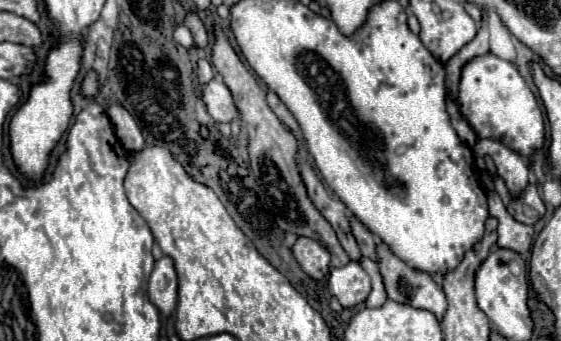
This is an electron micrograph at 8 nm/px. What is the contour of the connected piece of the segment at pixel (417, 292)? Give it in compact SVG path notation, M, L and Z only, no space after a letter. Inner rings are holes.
M379 242L379 244L377 244L377 264L379 264L379 272L381 272L381 276L383 276L383 284L385 284L387 298L391 298L391 300L395 300L395 302L401 302L401 304L409 304L409 306L413 306L413 308L429 310L429 312L433 312L439 320L443 318L443 312L447 310L447 298L445 298L443 288L439 288L439 286L435 284L435 280L431 278L431 274L411 268L407 262L403 262L401 258L397 258L385 242Z

